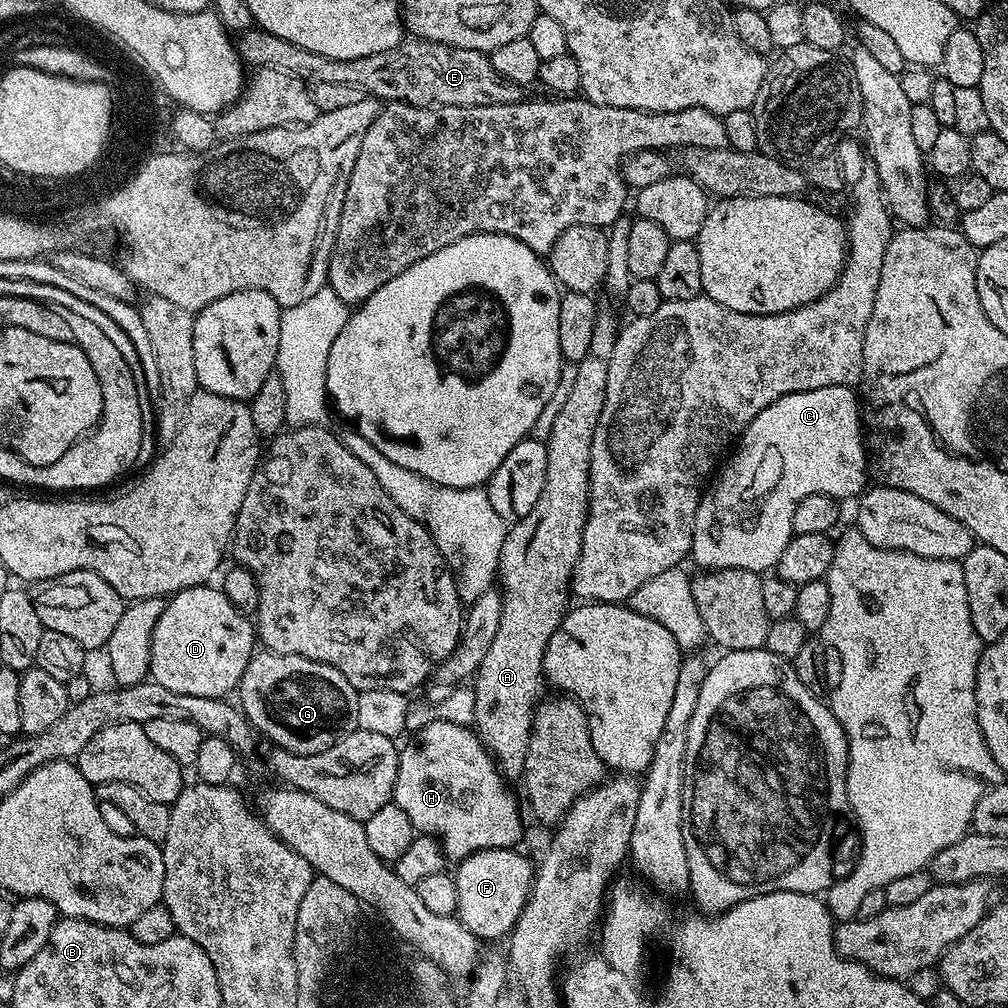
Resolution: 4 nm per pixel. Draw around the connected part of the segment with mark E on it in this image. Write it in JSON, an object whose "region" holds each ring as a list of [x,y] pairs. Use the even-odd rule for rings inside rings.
{"region":[[[253,26],[243,33],[238,40],[240,59],[253,69],[273,68],[279,72],[294,74],[305,84],[311,86],[318,82],[335,82],[346,86],[358,86],[369,97],[379,98],[384,102],[403,102],[421,106],[438,104],[461,104],[462,106],[486,106],[487,104],[513,104],[525,99],[526,92],[521,85],[515,84],[510,78],[502,78],[498,70],[494,70],[491,55],[478,50],[465,48],[449,48],[447,44],[435,44],[419,38],[405,38],[398,46],[390,50],[382,50],[378,54],[370,54],[366,58],[353,60],[335,60],[322,54],[314,54],[314,50],[306,50],[302,46],[294,46],[294,42],[286,38],[276,37],[259,26]]]}

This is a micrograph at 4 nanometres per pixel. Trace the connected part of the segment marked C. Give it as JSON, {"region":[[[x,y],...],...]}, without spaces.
{"region":[[[846,384],[786,394],[778,398],[778,402],[766,406],[766,410],[750,422],[727,460],[728,465],[719,469],[710,487],[700,497],[700,505],[694,514],[690,560],[700,570],[737,568],[767,573],[775,569],[782,550],[786,550],[792,541],[794,510],[798,510],[798,502],[802,502],[802,498],[810,498],[810,494],[855,497],[865,491],[868,458],[866,437],[862,431],[861,401]]]}

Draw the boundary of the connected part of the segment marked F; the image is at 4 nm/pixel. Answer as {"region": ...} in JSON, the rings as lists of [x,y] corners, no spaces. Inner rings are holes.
{"region":[[[515,847],[487,848],[455,865],[458,886],[456,916],[481,942],[507,937],[524,909],[534,883],[534,864]]]}

